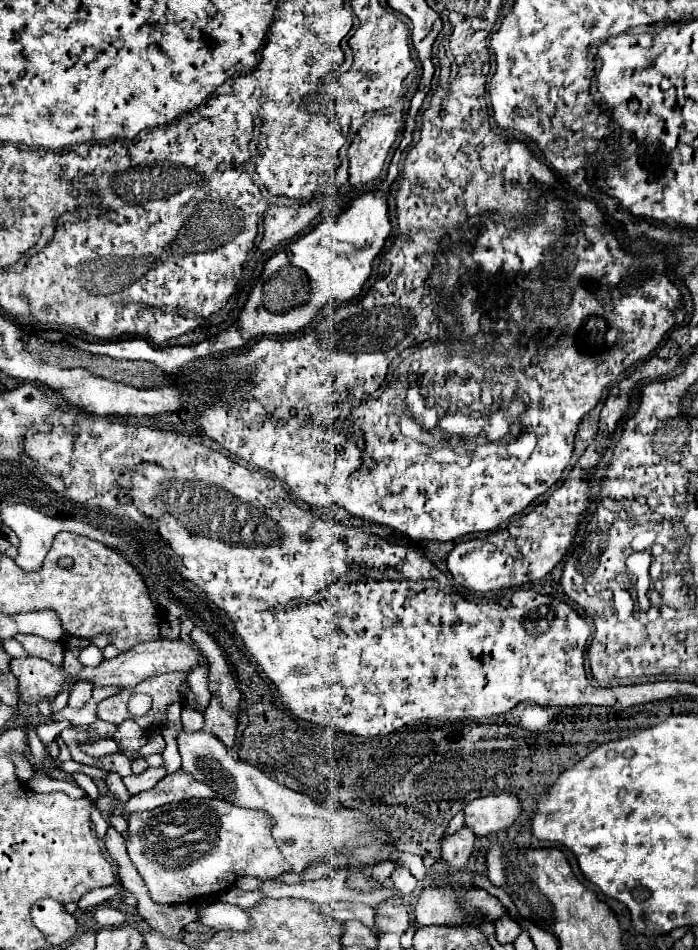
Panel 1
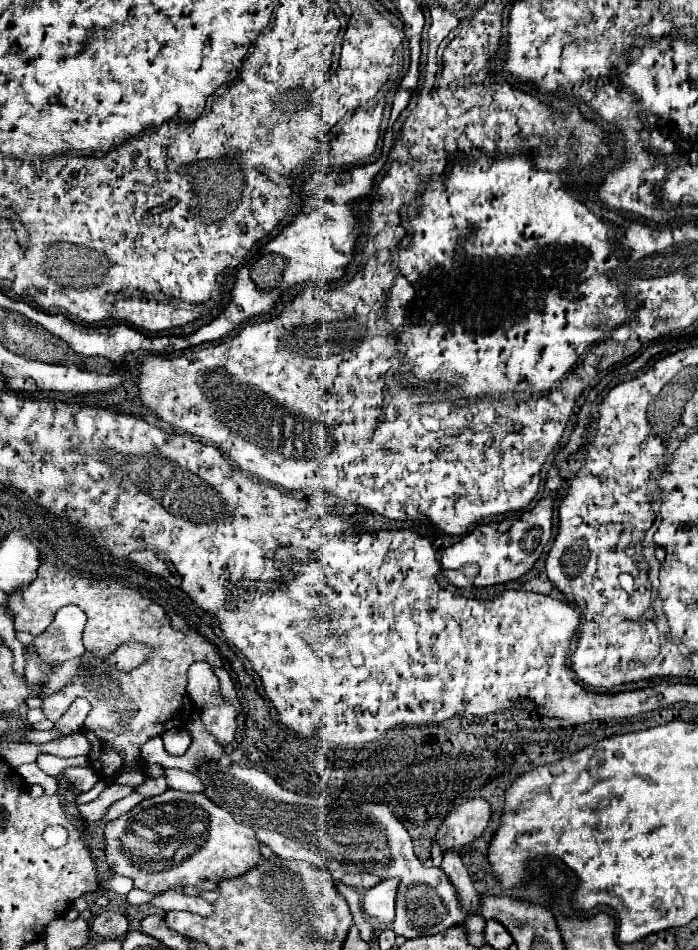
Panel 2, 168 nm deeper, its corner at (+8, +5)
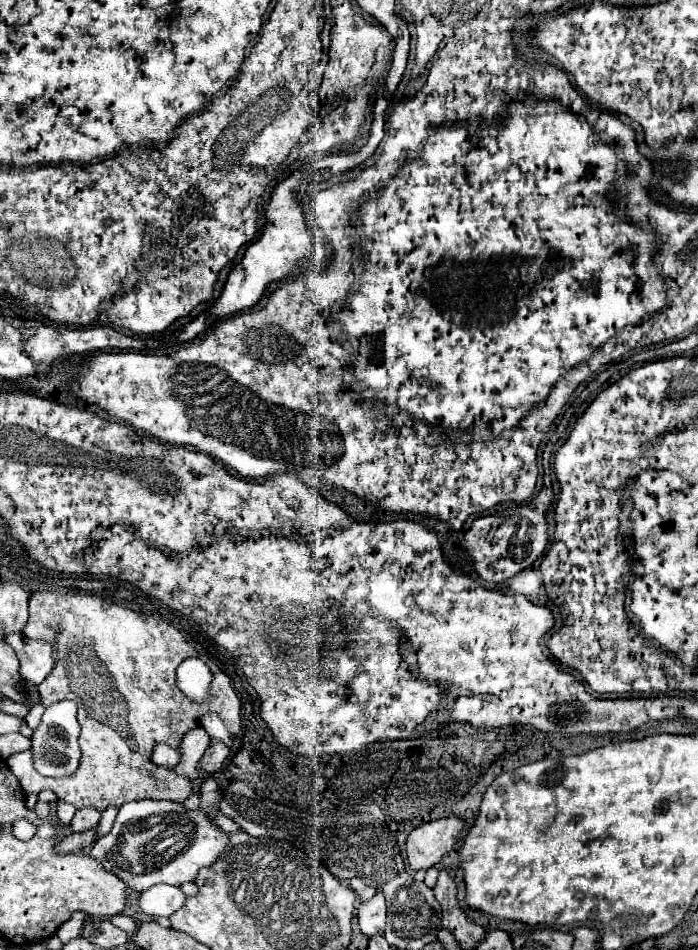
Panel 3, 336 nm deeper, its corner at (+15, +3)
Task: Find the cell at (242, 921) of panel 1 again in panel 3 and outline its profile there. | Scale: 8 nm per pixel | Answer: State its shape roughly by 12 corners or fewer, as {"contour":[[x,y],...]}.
{"contour":[[155,885],[139,895],[139,909],[169,917],[185,903],[173,885]]}

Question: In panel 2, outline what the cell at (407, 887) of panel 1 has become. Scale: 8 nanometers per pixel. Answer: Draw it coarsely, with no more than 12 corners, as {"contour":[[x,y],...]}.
{"contour":[[382,879],[366,891],[362,909],[392,923],[398,885]]}

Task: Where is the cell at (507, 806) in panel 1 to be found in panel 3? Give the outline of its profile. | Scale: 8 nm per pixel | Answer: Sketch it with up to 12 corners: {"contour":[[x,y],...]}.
{"contour":[[463,819],[413,829],[405,843],[409,869],[437,865],[459,841]]}

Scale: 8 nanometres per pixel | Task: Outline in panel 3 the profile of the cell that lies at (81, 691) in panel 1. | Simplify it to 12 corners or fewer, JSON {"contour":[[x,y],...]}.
{"contour":[[57,701],[31,735],[41,775],[73,775],[79,723],[73,701]]}

